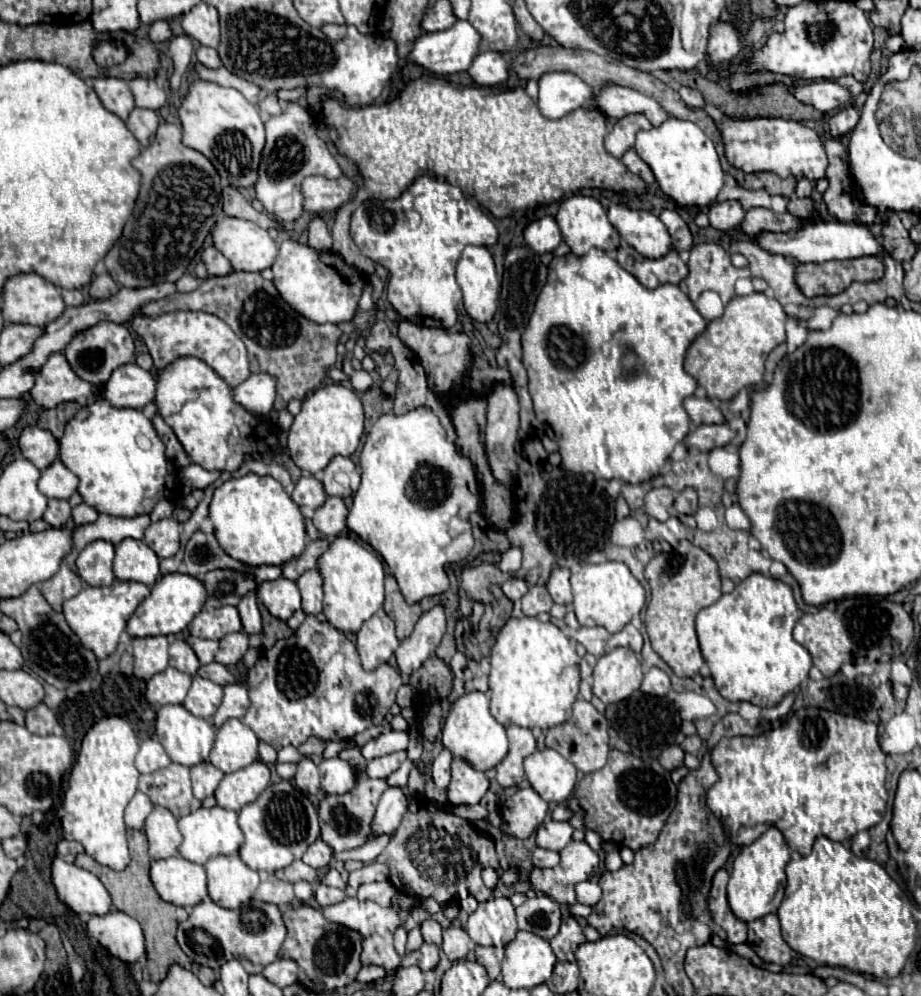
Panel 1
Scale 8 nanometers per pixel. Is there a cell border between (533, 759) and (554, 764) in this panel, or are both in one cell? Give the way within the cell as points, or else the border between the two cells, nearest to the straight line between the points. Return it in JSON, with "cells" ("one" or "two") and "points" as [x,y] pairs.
{"cells":"one","points":[[540,764]]}

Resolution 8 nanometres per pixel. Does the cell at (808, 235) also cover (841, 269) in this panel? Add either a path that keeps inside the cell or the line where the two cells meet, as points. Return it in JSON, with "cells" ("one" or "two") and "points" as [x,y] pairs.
{"cells":"two","points":[[799,264],[813,263],[824,265],[827,262],[830,262],[831,260],[852,260],[855,258],[875,257],[876,255],[881,255]]}

